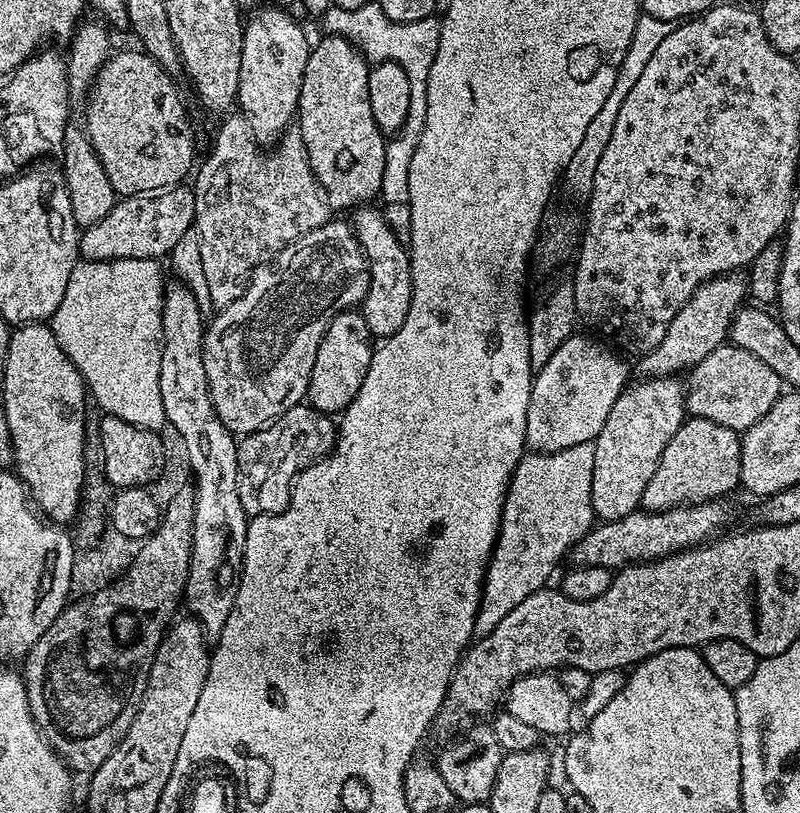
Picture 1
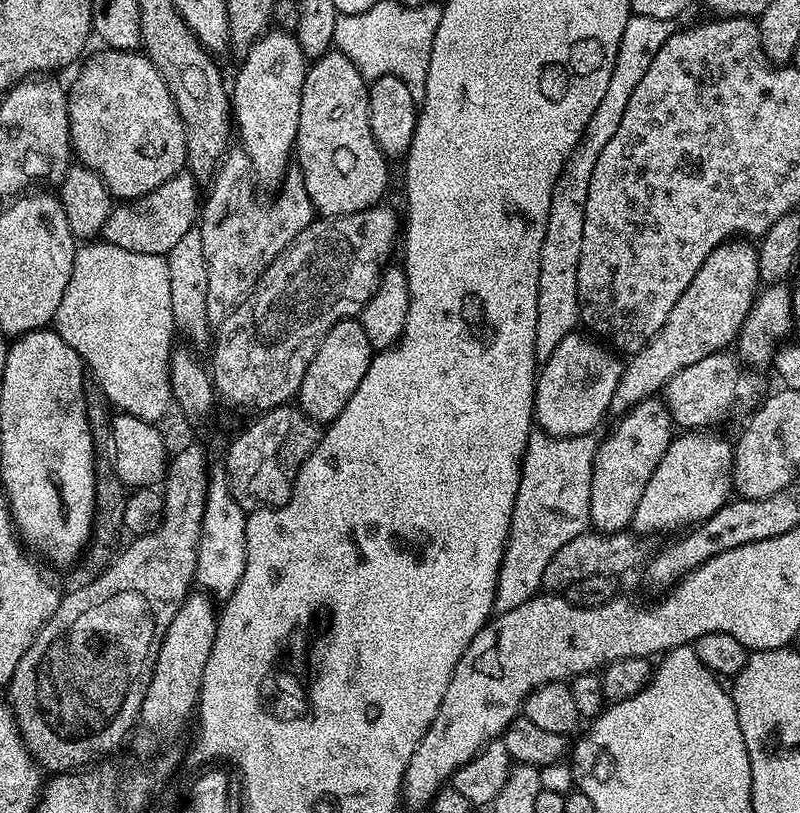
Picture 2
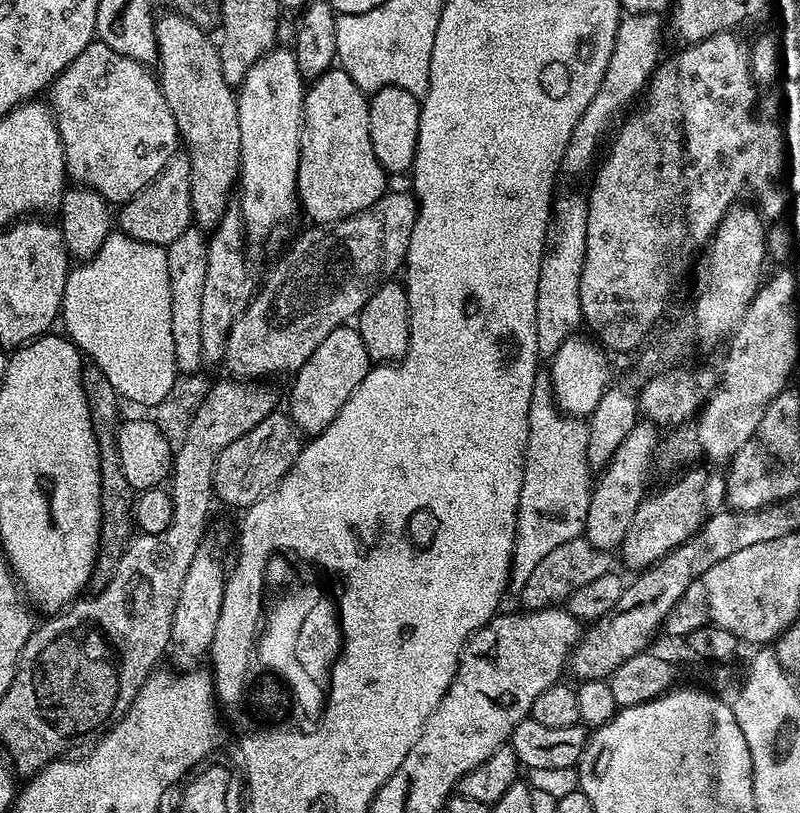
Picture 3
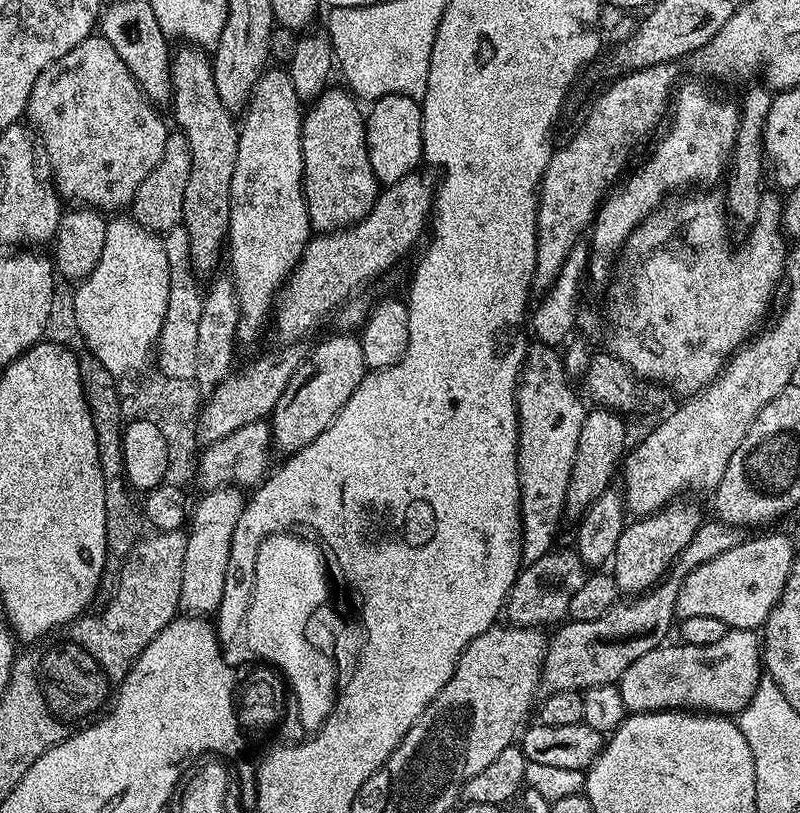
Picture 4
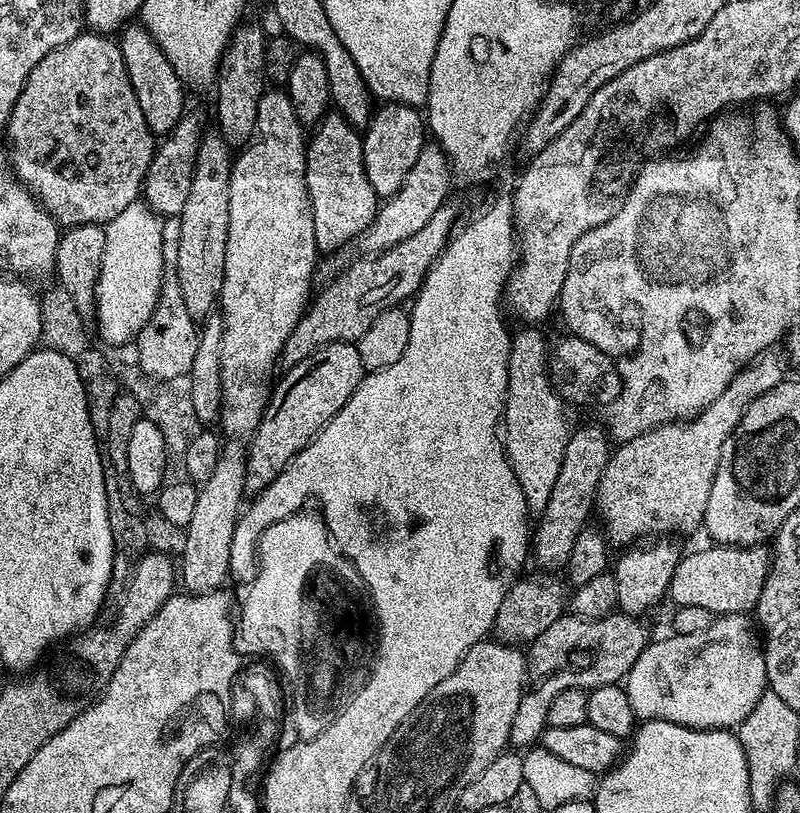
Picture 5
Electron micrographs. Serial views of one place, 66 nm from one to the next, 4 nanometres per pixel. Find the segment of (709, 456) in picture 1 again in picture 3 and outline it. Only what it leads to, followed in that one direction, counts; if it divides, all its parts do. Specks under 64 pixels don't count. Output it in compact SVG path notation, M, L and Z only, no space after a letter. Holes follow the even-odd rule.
M692 466L681 472L684 473L665 488L657 492L649 491L638 506L630 521L630 530L626 530L626 538L618 549L618 556L624 559L626 567L643 570L656 564L663 556L670 554L670 550L682 546L686 538L694 535L713 514L725 507L726 476L723 471L712 466Z

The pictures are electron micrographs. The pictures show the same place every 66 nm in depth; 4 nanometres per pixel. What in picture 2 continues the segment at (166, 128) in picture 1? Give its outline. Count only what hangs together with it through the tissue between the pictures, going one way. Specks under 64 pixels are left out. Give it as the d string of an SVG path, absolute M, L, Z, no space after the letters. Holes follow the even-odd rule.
M110 47L100 51L104 52L96 52L92 57L89 55L79 65L80 73L77 74L72 88L70 84L67 89L72 151L79 163L94 170L98 178L102 178L113 197L127 202L162 186L162 182L166 182L174 173L185 167L188 159L186 134L184 123L166 82L162 82L162 74L158 74L158 70L147 56L136 50L123 52Z

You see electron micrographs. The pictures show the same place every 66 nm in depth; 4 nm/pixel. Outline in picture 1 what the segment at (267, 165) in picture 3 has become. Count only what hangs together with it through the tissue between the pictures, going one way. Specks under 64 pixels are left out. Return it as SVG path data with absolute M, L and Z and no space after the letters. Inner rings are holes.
M275 6L261 7L247 17L242 42L242 74L238 74L236 104L248 119L248 129L261 146L271 146L288 131L300 106L302 74L306 74L306 62L310 40L300 29L301 21Z

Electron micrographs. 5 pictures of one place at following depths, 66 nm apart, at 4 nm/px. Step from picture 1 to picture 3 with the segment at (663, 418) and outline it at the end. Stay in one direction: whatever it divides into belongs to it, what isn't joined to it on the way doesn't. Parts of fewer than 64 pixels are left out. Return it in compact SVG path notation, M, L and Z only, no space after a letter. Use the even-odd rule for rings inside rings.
M638 422L622 438L622 444L614 450L610 462L604 465L602 471L595 477L583 535L583 539L589 540L594 547L616 550L626 538L626 530L630 530L630 521L646 495L644 482L648 478L648 463L651 462L652 456L654 460L658 452L656 432L657 425L651 422Z

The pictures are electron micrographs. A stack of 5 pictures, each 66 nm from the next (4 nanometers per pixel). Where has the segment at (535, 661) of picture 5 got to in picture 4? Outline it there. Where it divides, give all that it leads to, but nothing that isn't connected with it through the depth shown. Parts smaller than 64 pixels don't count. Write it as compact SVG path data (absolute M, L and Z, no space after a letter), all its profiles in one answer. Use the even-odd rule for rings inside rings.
M719 518L705 519L696 537L688 543L686 550L678 554L668 570L668 575L660 583L655 584L647 592L633 595L629 604L618 602L602 618L593 620L569 619L561 623L551 633L548 641L548 653L544 656L544 669L540 672L541 693L557 692L567 688L583 690L594 686L616 684L642 654L650 654L650 650L661 647L669 639L668 631L673 631L677 619L676 603L678 590L682 590L682 582L694 569L702 566L718 554L726 550L734 550L742 542L741 529L733 524L726 524Z

